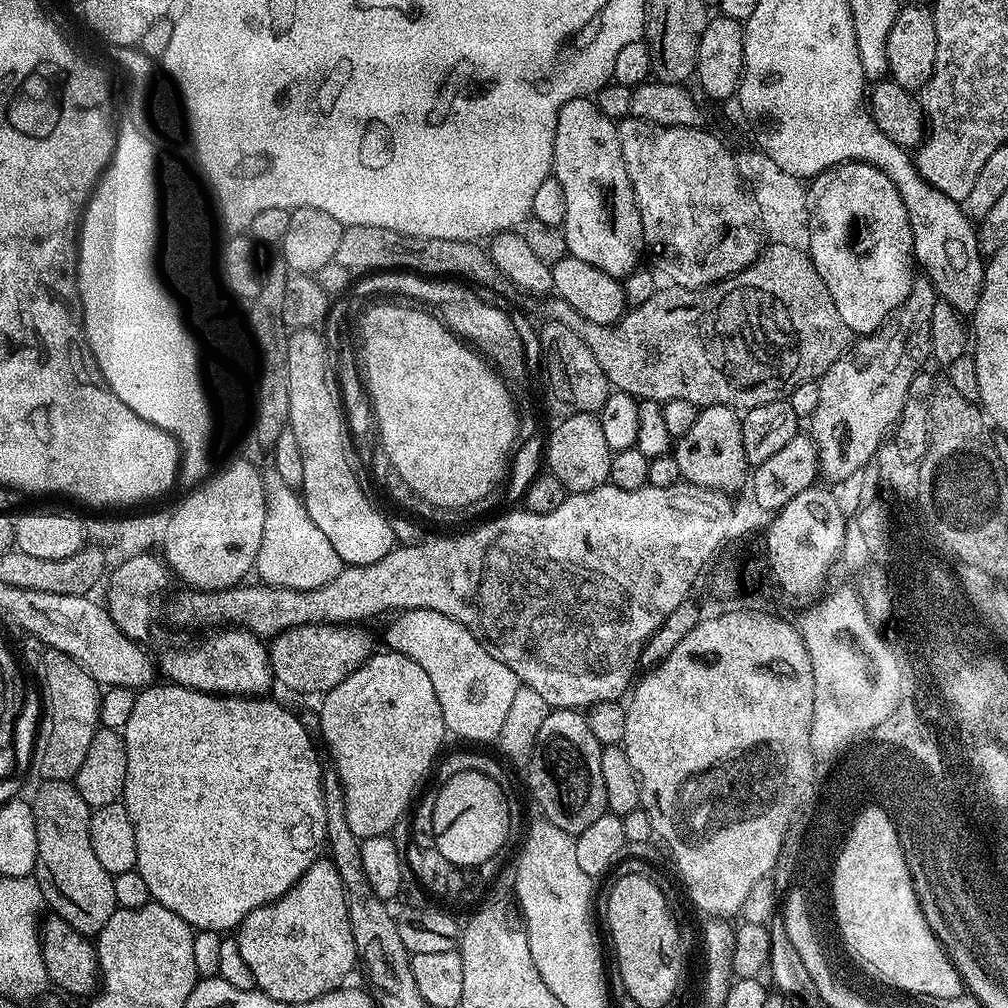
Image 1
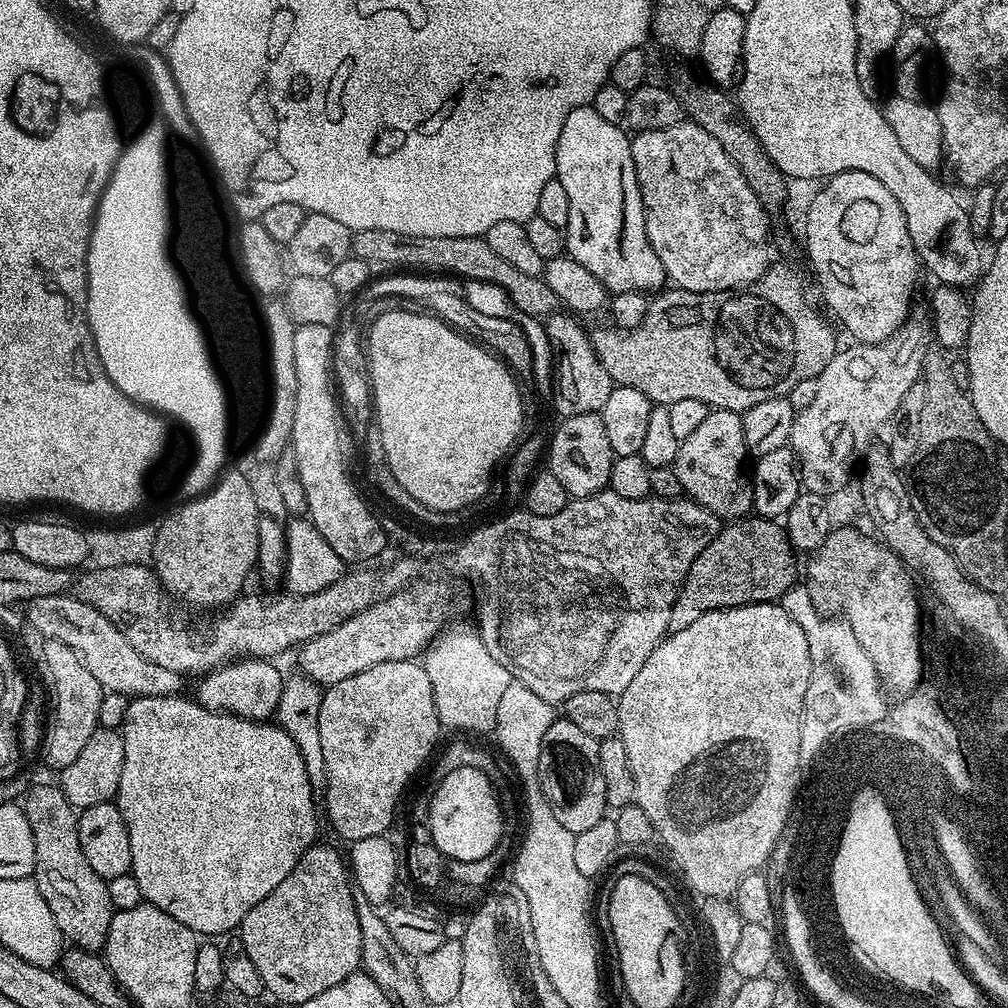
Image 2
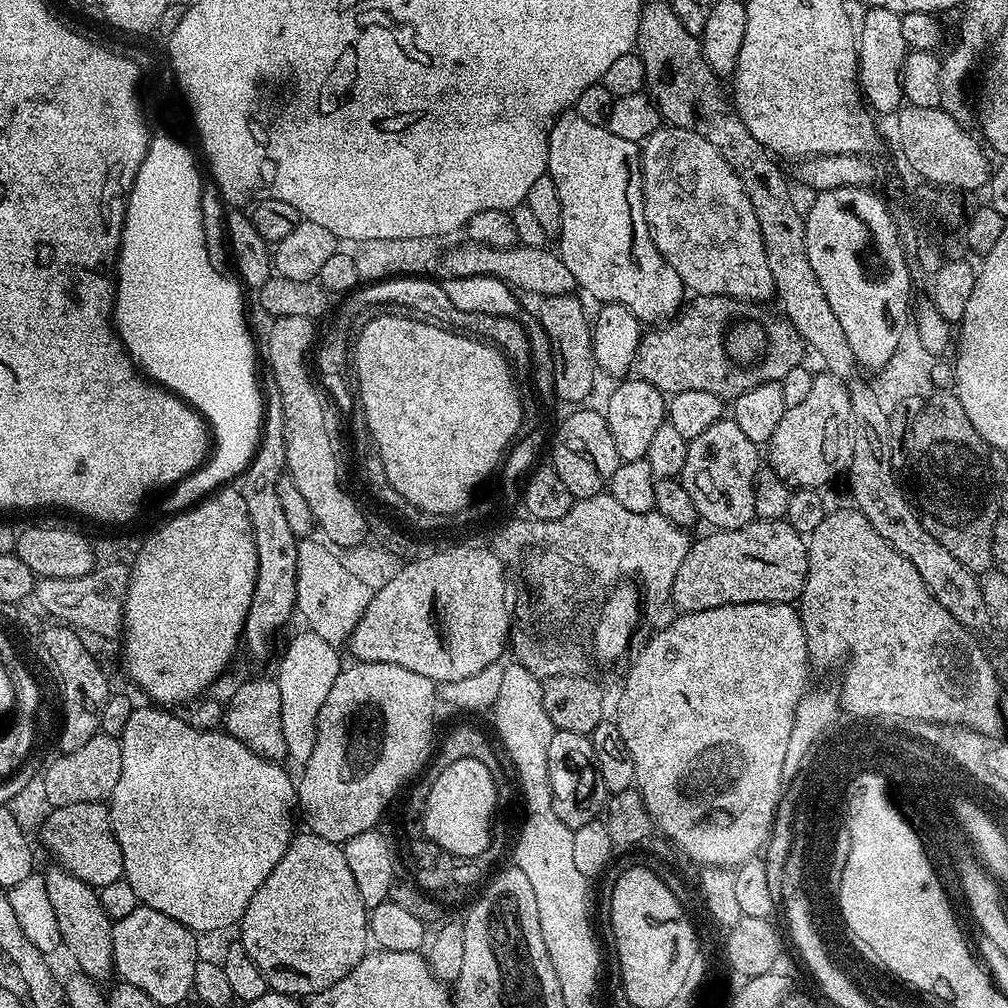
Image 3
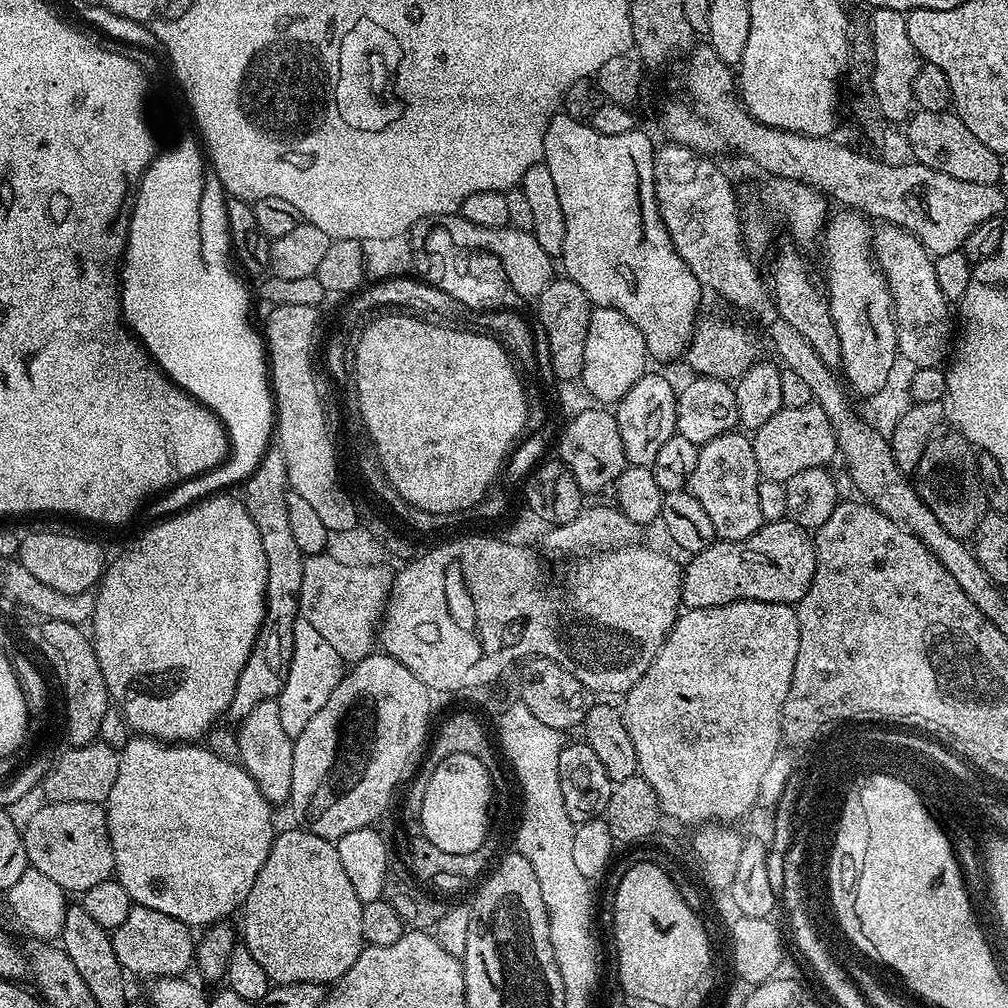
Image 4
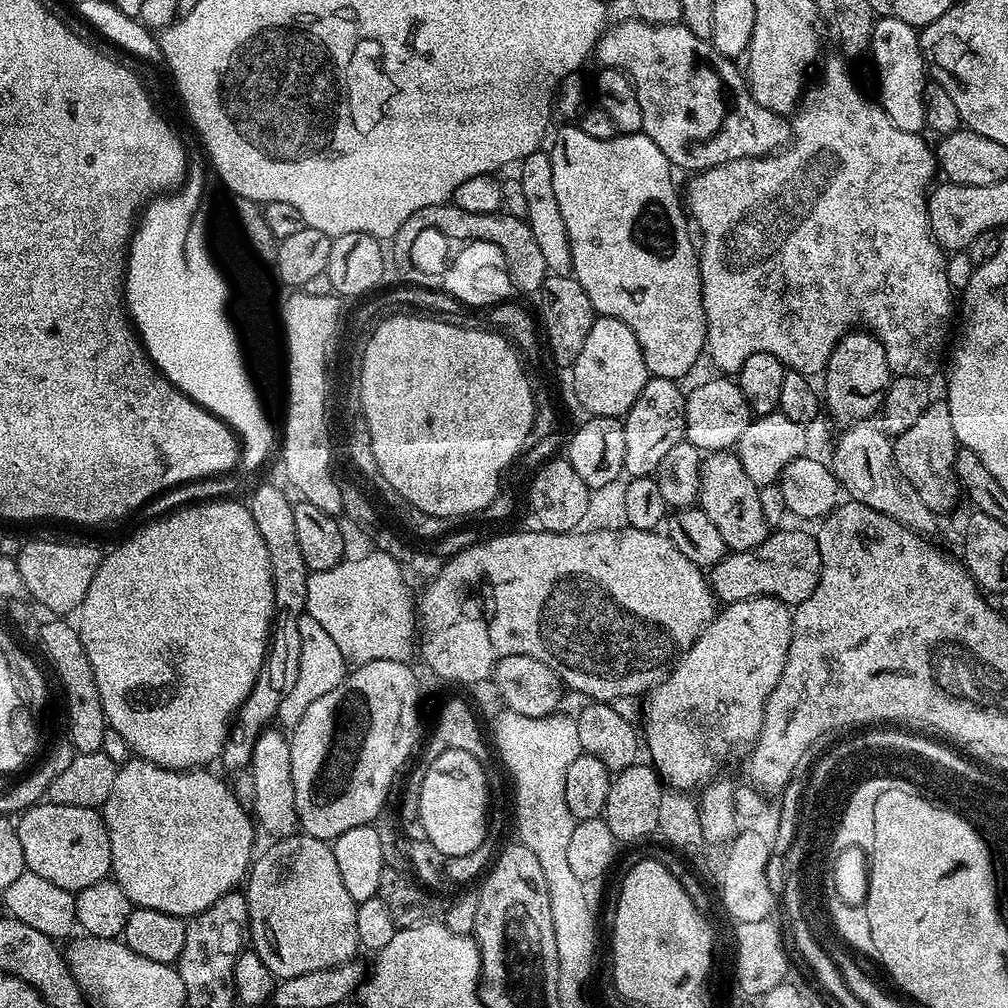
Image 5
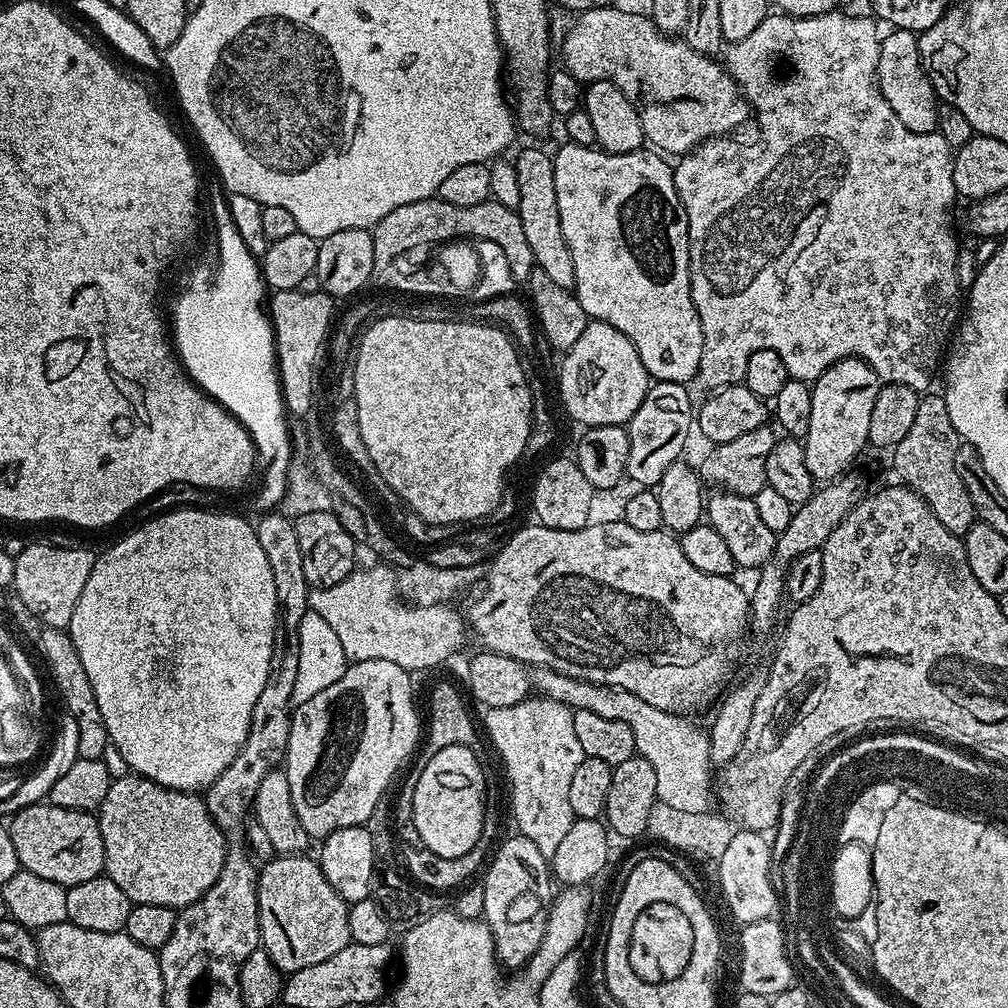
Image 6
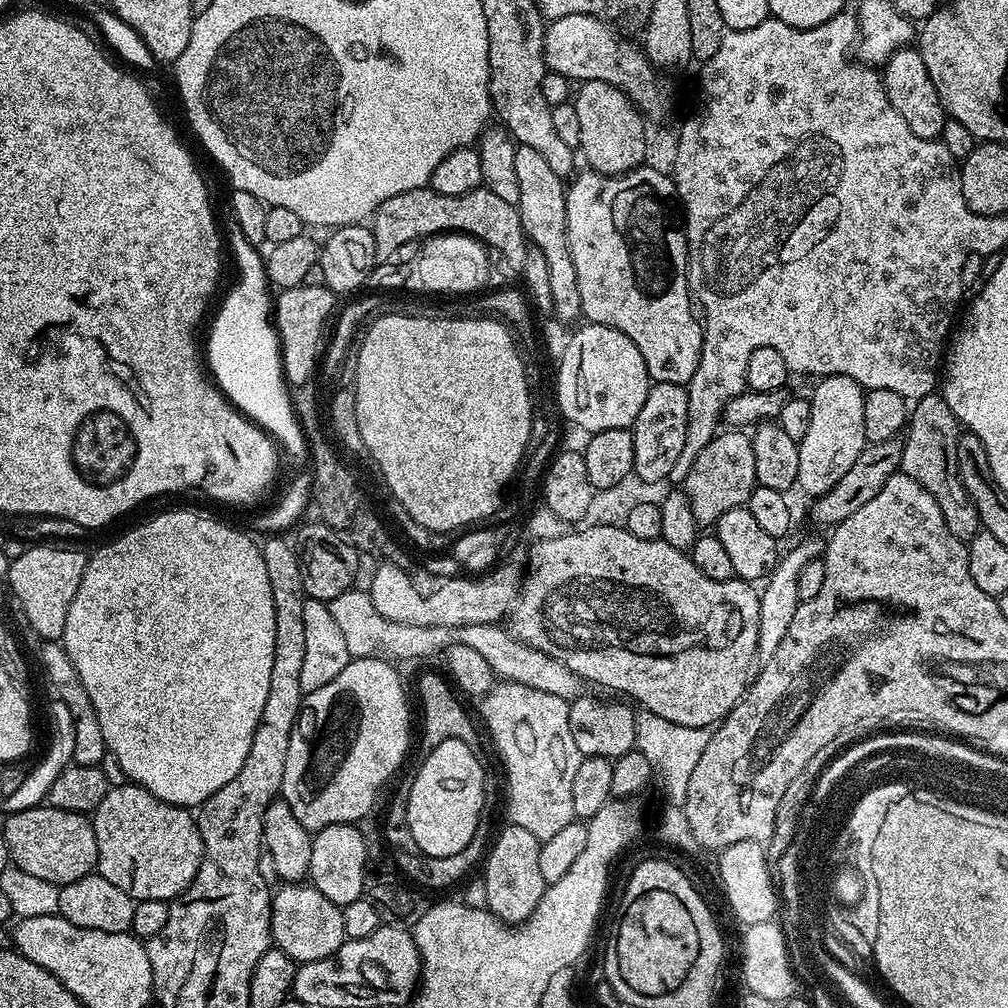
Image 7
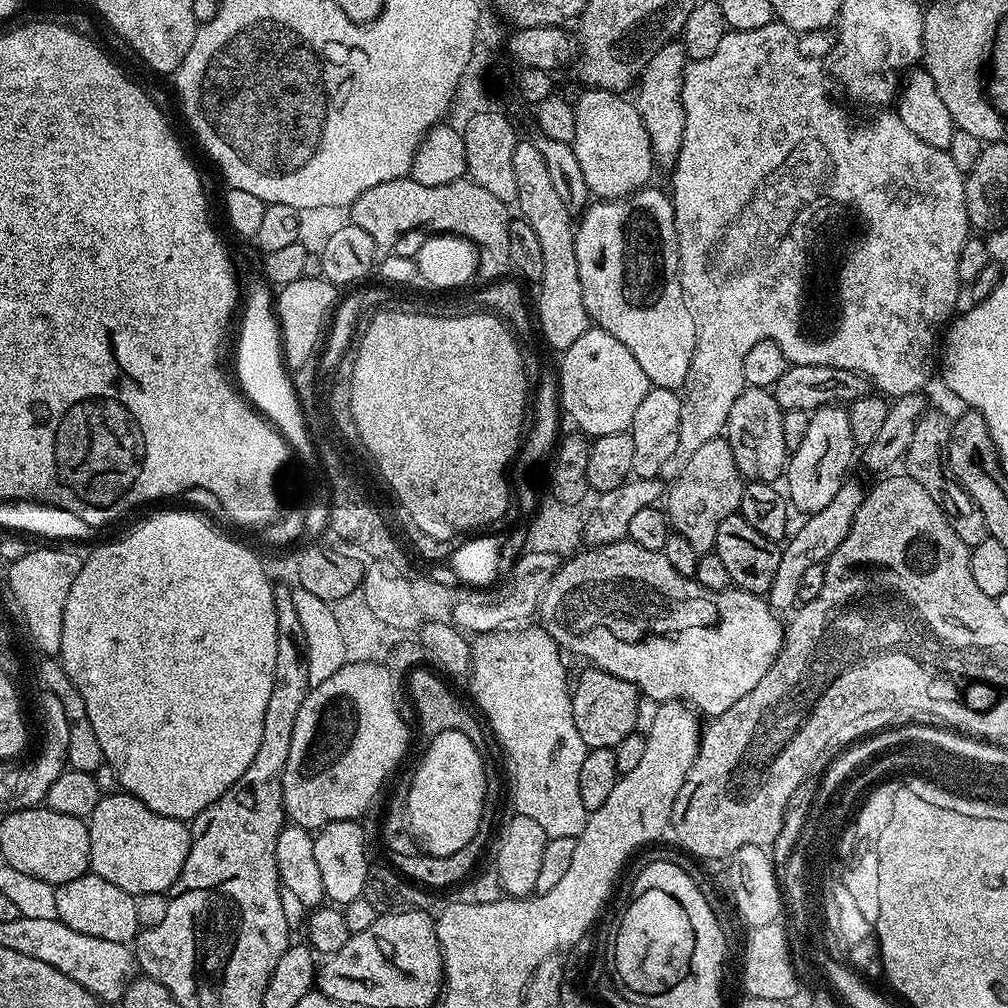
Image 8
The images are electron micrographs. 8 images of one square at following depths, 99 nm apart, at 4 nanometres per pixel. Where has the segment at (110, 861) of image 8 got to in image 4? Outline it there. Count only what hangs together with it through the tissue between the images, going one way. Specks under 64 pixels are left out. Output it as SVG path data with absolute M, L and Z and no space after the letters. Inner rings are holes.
M133 735L126 742L126 746L119 749L118 778L114 781L114 787L110 790L106 801L108 833L116 867L114 879L124 887L126 894L130 894L133 905L141 904L150 910L158 910L161 914L170 914L170 918L178 918L178 922L189 926L218 924L227 921L231 912L239 913L243 909L250 894L250 886L254 886L254 878L258 878L258 870L262 870L262 862L266 862L266 854L270 854L274 839L273 805L269 804L266 797L258 790L254 778L250 778L243 764L235 759L227 760L226 757L219 756L208 748L199 748L200 746L196 742L165 742L153 740L151 736Z

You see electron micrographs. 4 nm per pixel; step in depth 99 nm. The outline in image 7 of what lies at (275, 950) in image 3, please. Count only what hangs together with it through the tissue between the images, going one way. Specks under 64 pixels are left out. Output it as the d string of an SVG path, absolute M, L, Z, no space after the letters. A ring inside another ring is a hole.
M288 882L284 888L275 889L272 892L272 943L280 948L297 965L314 962L316 959L324 959L334 954L346 941L342 930L341 905L330 902L326 894L322 894L317 888L313 888L308 882Z

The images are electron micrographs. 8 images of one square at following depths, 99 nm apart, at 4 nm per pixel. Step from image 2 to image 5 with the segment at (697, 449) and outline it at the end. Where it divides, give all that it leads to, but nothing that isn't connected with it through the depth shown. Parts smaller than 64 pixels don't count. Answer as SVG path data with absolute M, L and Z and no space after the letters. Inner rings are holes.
M714 451L703 457L700 466L700 499L698 506L714 522L718 534L722 534L725 549L733 552L754 550L770 534L770 526L762 515L760 489L746 472L735 451Z

